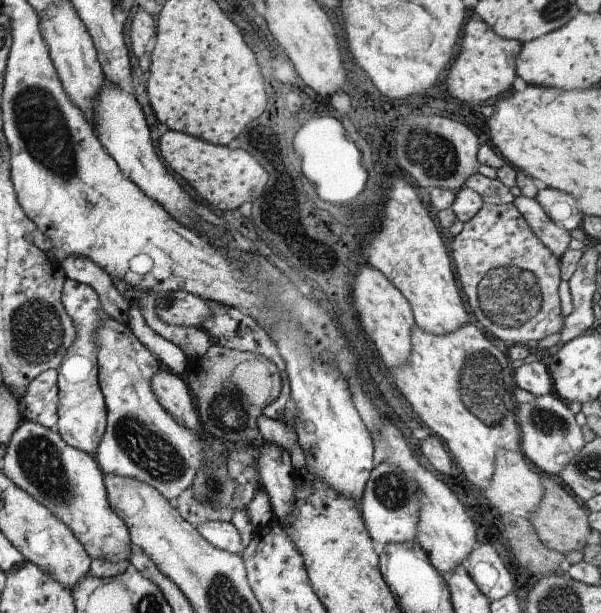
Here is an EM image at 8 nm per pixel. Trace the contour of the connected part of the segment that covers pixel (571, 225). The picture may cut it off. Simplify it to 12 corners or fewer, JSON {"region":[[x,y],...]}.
{"region":[[541,186],[535,200],[566,231],[580,228],[577,201]]}

